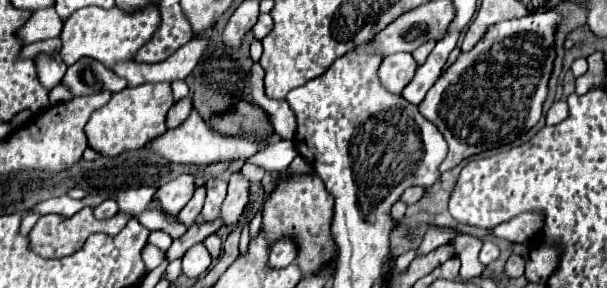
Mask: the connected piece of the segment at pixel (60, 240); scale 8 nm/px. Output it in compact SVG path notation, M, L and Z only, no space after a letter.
M82 208L70 220L66 220L62 216L56 216L56 214L48 214L48 216L42 216L38 220L38 224L32 228L32 232L30 232L30 248L34 252L38 252L40 256L44 256L44 258L64 258L64 256L70 256L76 250L80 250L82 244L86 242L86 238L93 233L99 232L111 236L118 234L131 218L132 215L119 212L110 219L98 220L92 214L92 208Z

